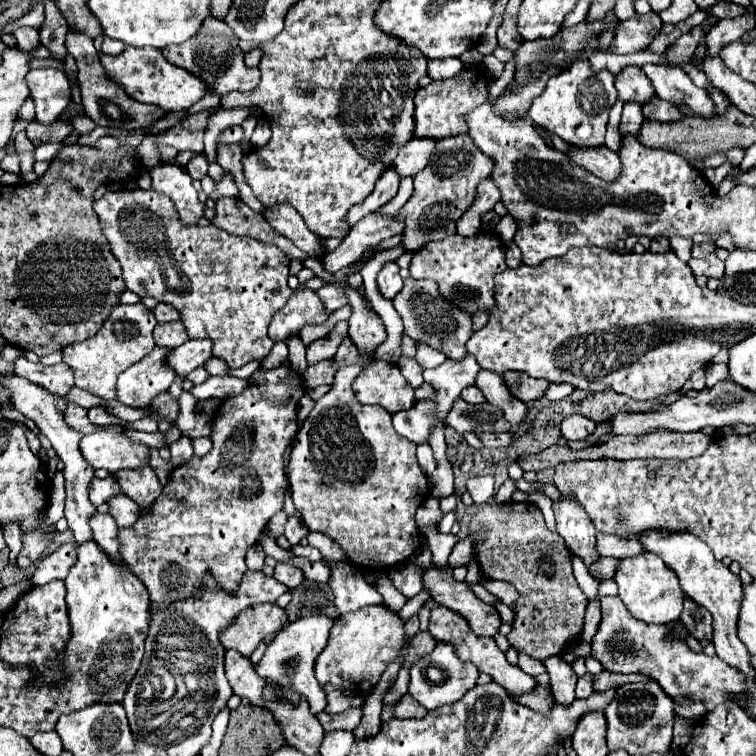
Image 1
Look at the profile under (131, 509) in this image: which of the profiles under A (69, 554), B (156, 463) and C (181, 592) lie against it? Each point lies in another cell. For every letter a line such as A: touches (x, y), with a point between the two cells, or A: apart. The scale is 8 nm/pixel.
A: apart
B: apart
C: touches (130, 524)

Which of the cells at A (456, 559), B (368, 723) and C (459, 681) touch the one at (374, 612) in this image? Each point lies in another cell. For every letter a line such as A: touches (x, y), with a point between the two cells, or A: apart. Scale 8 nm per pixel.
A: apart
B: touches (383, 672)
C: touches (424, 656)

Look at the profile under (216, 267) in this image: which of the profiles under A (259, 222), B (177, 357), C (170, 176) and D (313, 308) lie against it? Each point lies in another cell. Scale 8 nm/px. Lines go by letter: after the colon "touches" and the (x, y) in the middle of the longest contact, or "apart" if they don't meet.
A: touches (238, 234)
B: touches (205, 338)
C: touches (174, 208)
D: touches (272, 318)

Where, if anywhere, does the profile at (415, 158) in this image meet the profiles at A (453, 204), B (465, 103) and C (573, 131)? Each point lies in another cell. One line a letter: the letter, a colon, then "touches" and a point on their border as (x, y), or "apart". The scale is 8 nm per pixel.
A: touches (429, 159)
B: touches (427, 137)
C: apart

